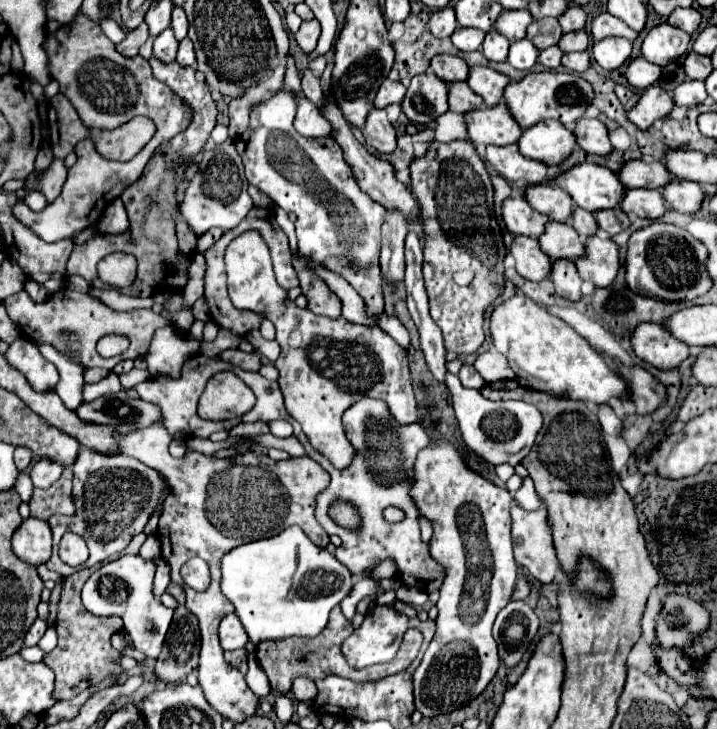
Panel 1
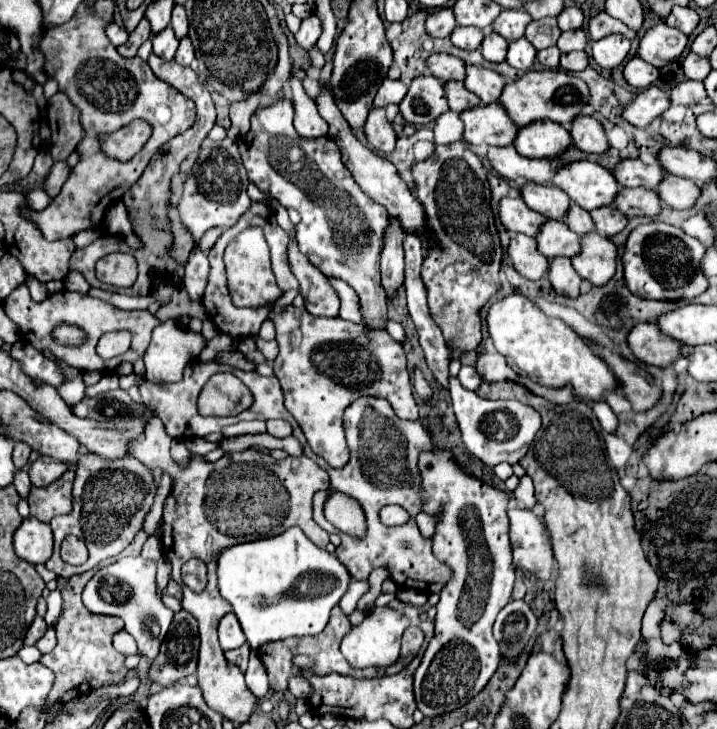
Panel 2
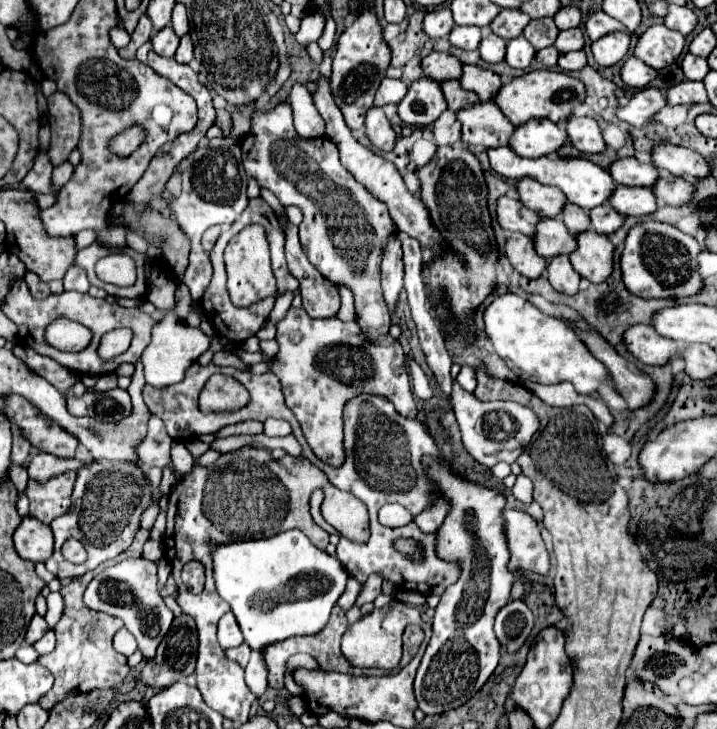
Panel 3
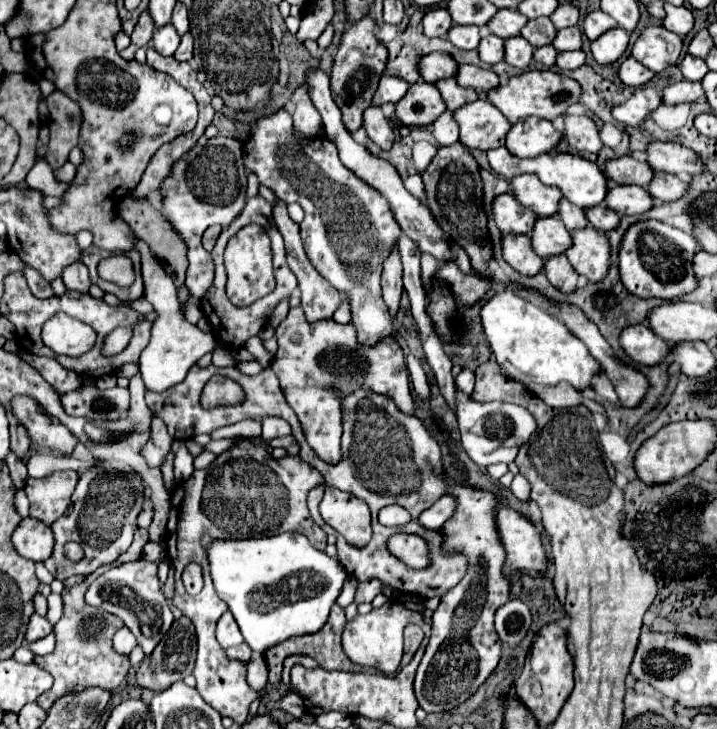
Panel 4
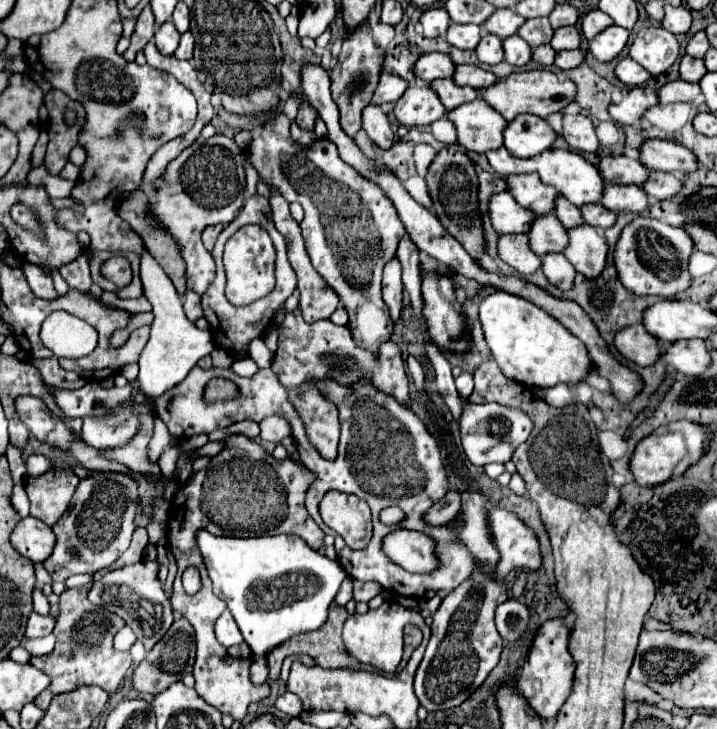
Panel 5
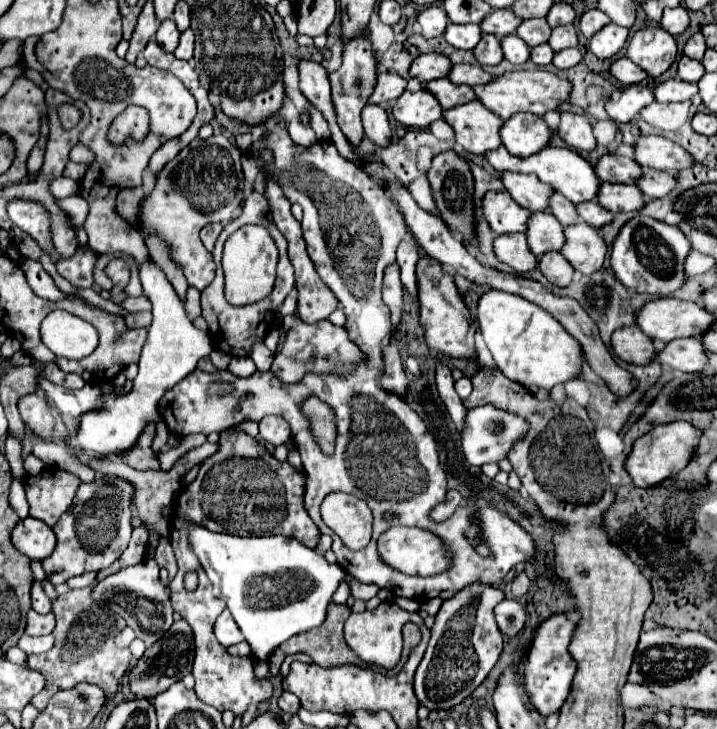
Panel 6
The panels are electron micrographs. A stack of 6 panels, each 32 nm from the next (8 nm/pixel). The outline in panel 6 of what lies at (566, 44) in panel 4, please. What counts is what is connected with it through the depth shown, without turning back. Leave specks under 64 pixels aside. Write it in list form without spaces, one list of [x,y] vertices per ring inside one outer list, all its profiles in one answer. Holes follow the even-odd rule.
[[[566,24],[566,26],[556,26],[552,28],[552,34],[548,38],[548,44],[554,52],[560,52],[564,48],[572,48],[578,44],[578,36],[576,36],[576,30],[574,26]]]

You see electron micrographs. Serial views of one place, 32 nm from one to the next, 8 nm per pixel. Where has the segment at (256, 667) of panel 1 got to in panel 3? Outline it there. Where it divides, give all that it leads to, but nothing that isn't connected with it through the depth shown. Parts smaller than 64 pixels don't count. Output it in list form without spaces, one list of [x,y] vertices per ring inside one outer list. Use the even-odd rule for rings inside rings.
[[[252,652],[250,656],[250,662],[246,666],[246,684],[250,686],[250,690],[254,690],[256,696],[262,696],[268,688],[268,668],[264,664],[264,658],[262,654],[258,652]]]

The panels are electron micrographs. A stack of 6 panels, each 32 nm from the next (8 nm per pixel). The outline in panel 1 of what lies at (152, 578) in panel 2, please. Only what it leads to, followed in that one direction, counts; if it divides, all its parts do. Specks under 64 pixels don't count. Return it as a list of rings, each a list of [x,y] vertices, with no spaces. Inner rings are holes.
[[[122,556],[98,568],[82,588],[82,602],[86,610],[94,616],[120,616],[124,620],[124,630],[134,640],[136,650],[148,658],[156,658],[160,654],[172,622],[172,610],[166,608],[152,592],[154,572],[156,564],[152,560],[144,560],[142,556]]]

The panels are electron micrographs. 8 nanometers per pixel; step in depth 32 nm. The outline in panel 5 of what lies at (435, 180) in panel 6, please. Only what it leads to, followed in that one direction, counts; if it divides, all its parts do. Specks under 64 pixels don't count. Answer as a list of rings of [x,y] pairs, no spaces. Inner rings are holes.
[[[448,146],[436,154],[432,160],[426,182],[430,188],[430,196],[436,208],[436,216],[444,224],[444,228],[456,236],[456,240],[474,256],[478,258],[484,252],[484,240],[482,240],[482,222],[478,216],[478,178],[474,172],[474,166],[466,154],[458,150],[458,146]]]

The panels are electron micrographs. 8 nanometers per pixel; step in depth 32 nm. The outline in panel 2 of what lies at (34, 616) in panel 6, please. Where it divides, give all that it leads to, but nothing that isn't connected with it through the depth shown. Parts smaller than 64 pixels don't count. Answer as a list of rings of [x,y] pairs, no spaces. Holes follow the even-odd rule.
[[[36,616],[34,622],[30,624],[28,632],[26,632],[26,644],[36,644],[36,642],[44,636],[46,630],[48,630],[48,626],[46,626],[44,618],[42,618],[42,616]]]

